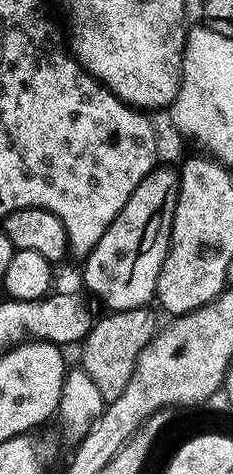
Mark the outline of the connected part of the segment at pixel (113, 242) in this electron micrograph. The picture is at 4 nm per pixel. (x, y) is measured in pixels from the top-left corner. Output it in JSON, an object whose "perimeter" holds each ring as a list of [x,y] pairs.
{"perimeter":[[[156,167],[141,182],[141,188],[129,196],[129,204],[113,220],[113,224],[101,236],[101,244],[85,260],[83,282],[88,295],[96,294],[108,307],[108,311],[120,314],[130,310],[150,307],[156,301],[159,281],[167,253],[171,247],[173,220],[179,203],[179,174]]]}

